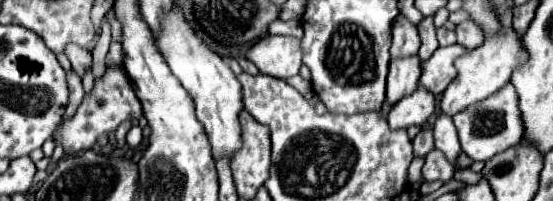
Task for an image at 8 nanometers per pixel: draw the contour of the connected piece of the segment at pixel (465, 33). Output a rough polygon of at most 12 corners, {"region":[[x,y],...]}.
{"region":[[473,20],[461,22],[457,42],[467,50],[485,40],[483,30]]}

